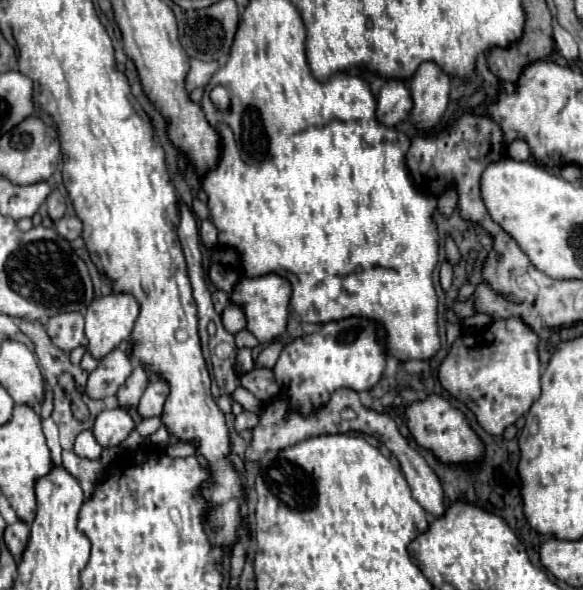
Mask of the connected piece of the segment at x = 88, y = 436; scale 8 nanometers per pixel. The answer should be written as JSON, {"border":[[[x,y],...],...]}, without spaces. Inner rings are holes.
{"border":[[[82,431],[82,433],[76,437],[74,453],[76,453],[78,457],[98,459],[100,453],[102,453],[102,445],[96,441],[96,437],[92,435],[92,431]]]}

